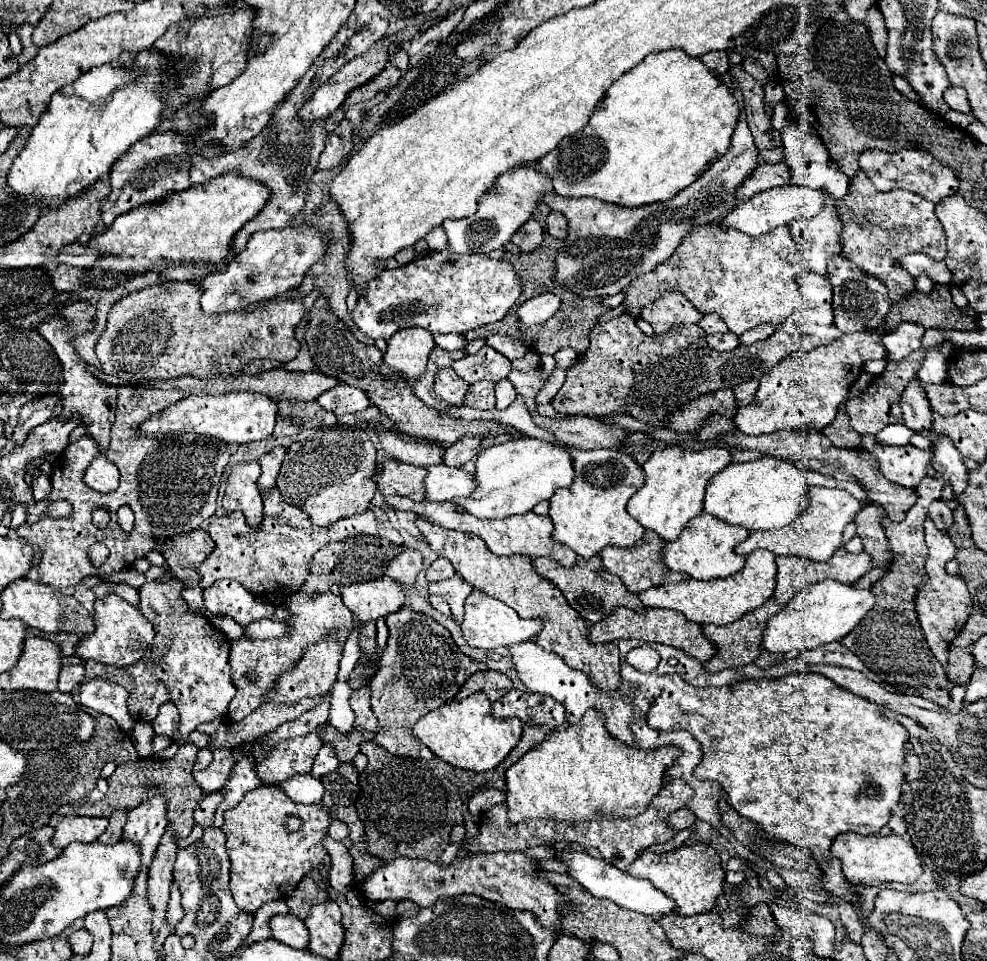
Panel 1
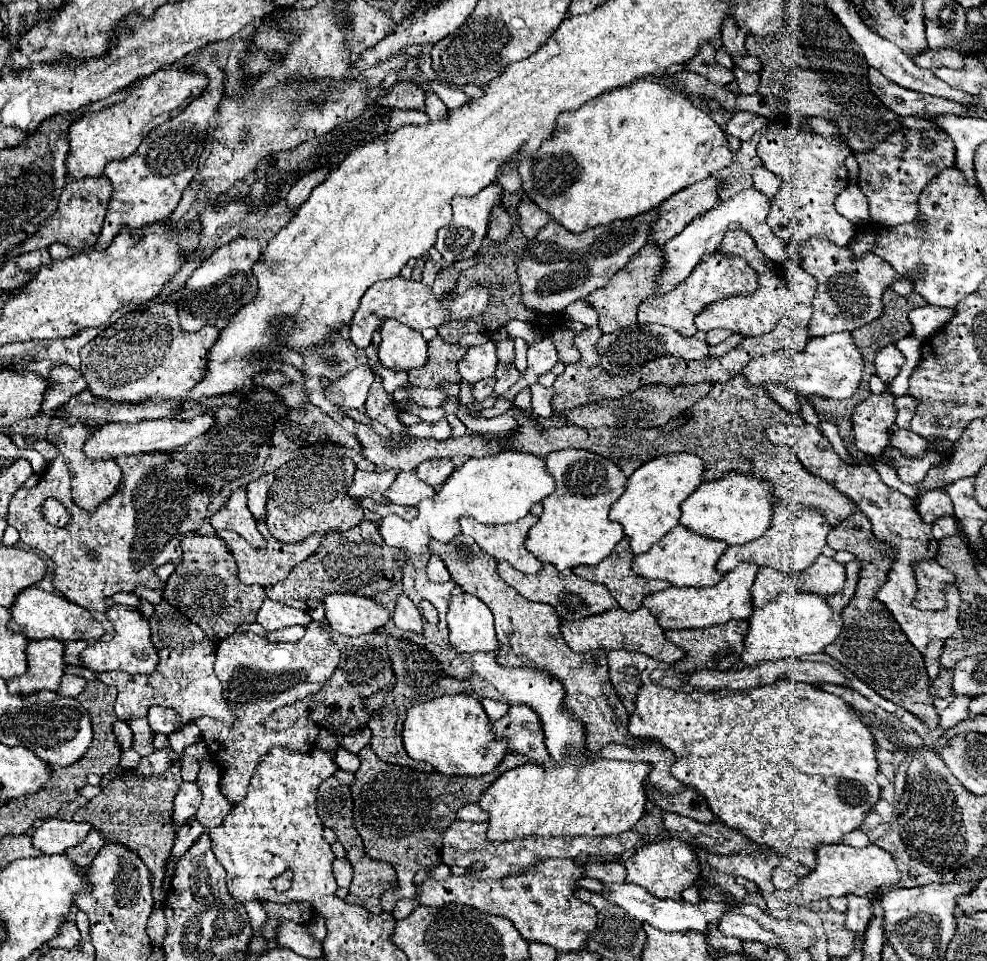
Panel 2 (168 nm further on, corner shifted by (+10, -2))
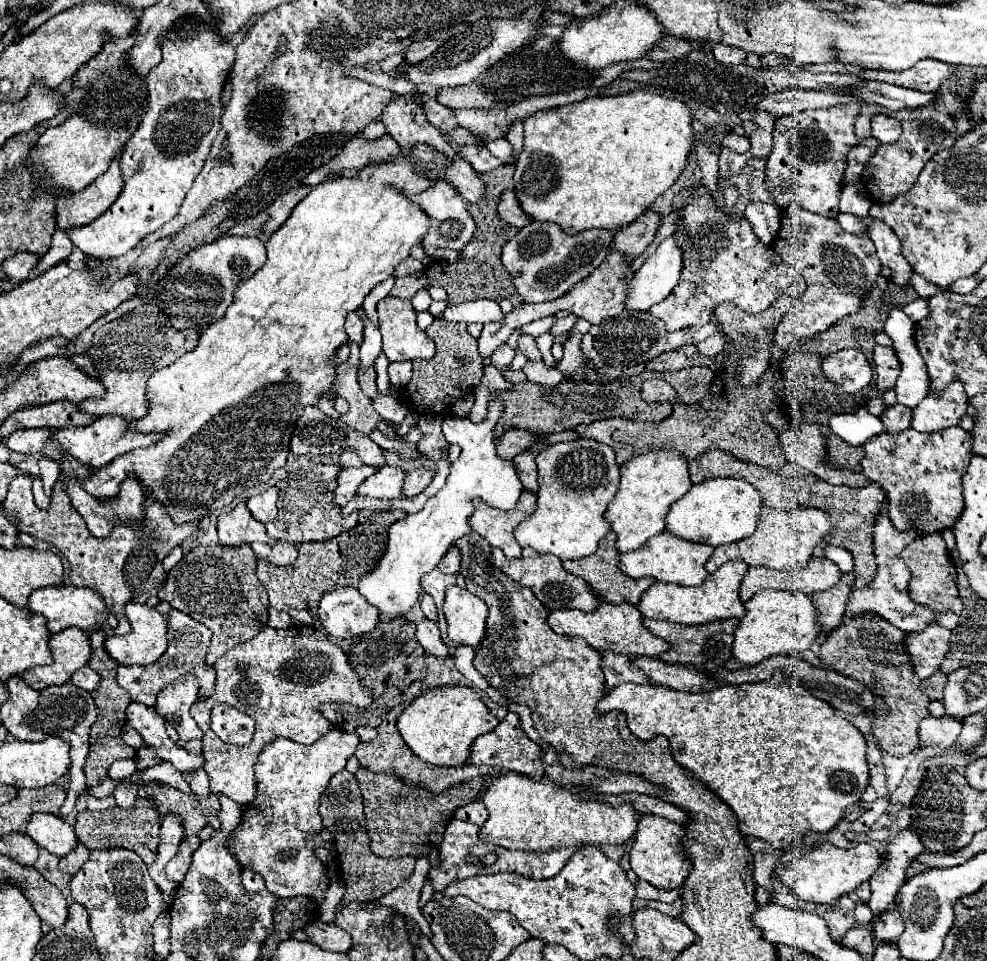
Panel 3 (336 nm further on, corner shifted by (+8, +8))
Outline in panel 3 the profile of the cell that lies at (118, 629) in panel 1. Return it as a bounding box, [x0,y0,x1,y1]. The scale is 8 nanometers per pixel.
[105,603,167,665]

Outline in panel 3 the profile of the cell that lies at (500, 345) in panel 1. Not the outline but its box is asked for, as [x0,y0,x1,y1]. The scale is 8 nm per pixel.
[517,335,541,361]

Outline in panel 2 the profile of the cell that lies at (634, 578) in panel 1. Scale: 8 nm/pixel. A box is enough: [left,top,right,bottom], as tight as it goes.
[573,537,671,611]

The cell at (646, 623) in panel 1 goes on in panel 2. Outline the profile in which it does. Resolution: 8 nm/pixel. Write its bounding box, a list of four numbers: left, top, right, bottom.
[561,607,685,663]

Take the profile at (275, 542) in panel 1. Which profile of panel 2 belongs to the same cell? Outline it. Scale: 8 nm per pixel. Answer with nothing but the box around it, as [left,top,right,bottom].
[217,519,321,587]

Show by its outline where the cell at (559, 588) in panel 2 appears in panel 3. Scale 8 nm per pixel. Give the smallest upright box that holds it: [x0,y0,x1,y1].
[493,547,603,611]

